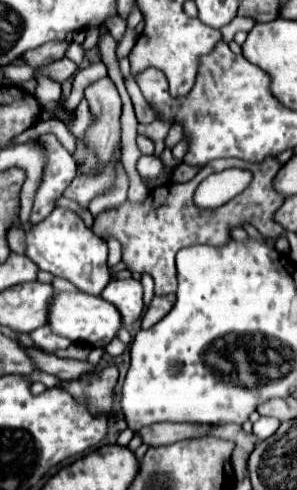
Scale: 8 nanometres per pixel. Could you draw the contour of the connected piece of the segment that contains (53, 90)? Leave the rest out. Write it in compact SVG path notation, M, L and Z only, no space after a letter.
M40 77L38 79L38 89L36 89L36 99L38 99L40 107L44 107L52 101L60 101L60 85L52 79Z

